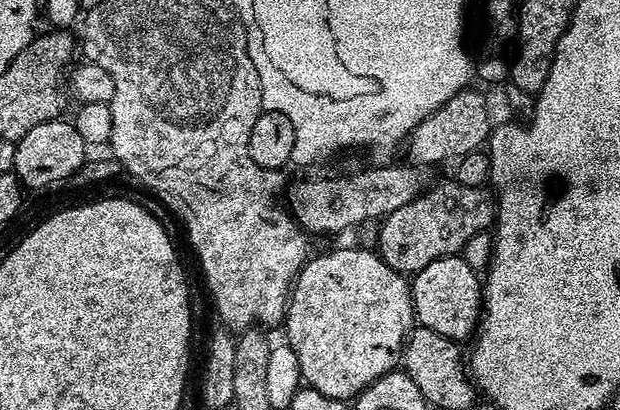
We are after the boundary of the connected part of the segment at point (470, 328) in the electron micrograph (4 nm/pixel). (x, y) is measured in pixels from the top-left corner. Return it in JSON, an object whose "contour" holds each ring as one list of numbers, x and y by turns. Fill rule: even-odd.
{"contour":[[458,254,455,256,440,256,431,266,423,266,412,277,411,291,413,294,413,315,416,323,422,328,435,330,435,334,443,334,443,338,464,342,476,333,483,319,483,284,479,274,467,266,464,258]]}

